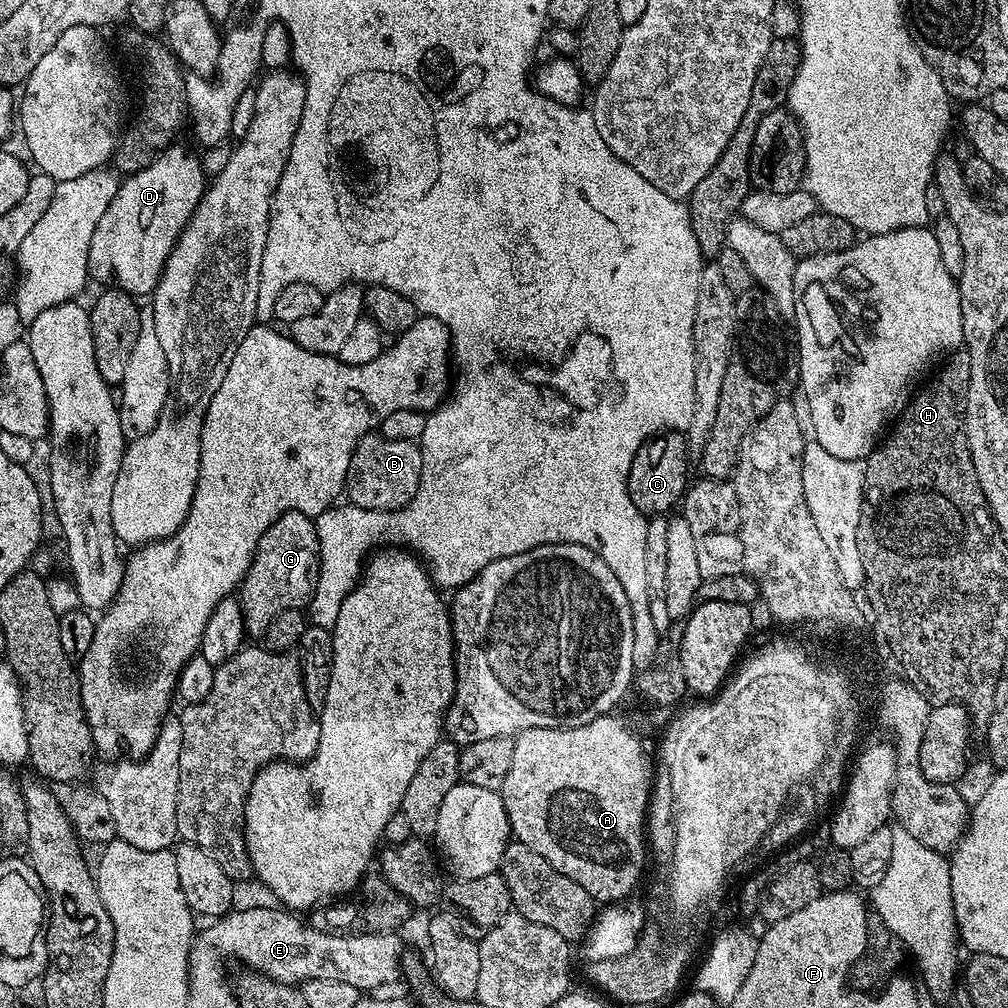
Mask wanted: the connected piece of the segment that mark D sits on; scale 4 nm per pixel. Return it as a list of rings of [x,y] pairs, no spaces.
[[[173,142],[142,170],[131,173],[121,179],[118,194],[114,194],[114,202],[106,206],[106,214],[94,229],[94,238],[90,238],[90,254],[88,255],[88,274],[93,281],[101,280],[101,285],[118,287],[130,293],[134,298],[147,297],[155,292],[156,283],[164,269],[164,264],[172,252],[172,247],[184,233],[188,219],[200,205],[206,187],[204,168],[200,160],[181,142]]]

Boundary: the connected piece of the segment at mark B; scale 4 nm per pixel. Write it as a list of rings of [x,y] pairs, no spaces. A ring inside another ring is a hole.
[[[379,434],[363,436],[350,458],[350,468],[346,470],[344,492],[349,504],[368,514],[389,514],[399,512],[411,505],[412,498],[420,489],[420,475],[422,474],[422,454],[419,443],[411,440],[387,440]]]

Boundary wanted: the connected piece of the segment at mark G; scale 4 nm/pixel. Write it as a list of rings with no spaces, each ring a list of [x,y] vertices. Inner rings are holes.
[[[287,512],[279,516],[258,538],[258,546],[252,555],[238,589],[238,606],[244,615],[244,631],[249,637],[261,637],[270,622],[282,614],[282,610],[303,609],[316,590],[316,575],[320,573],[320,547],[315,519],[308,512]]]

